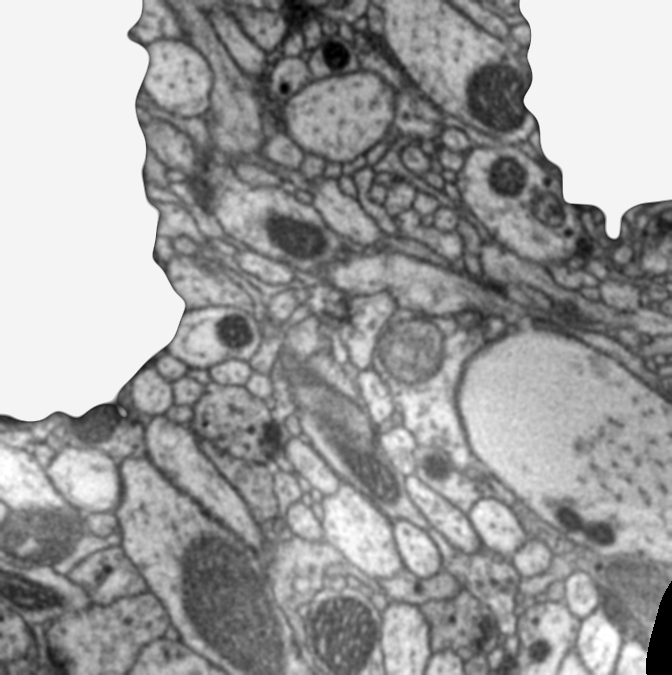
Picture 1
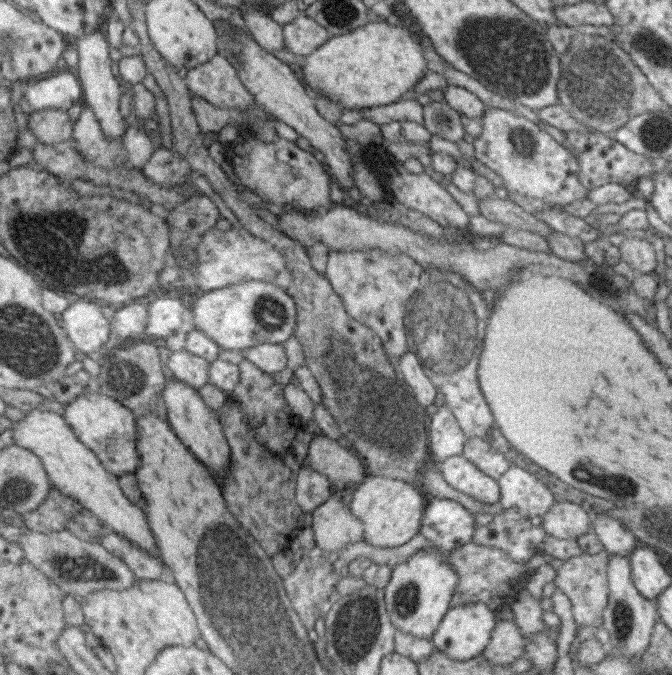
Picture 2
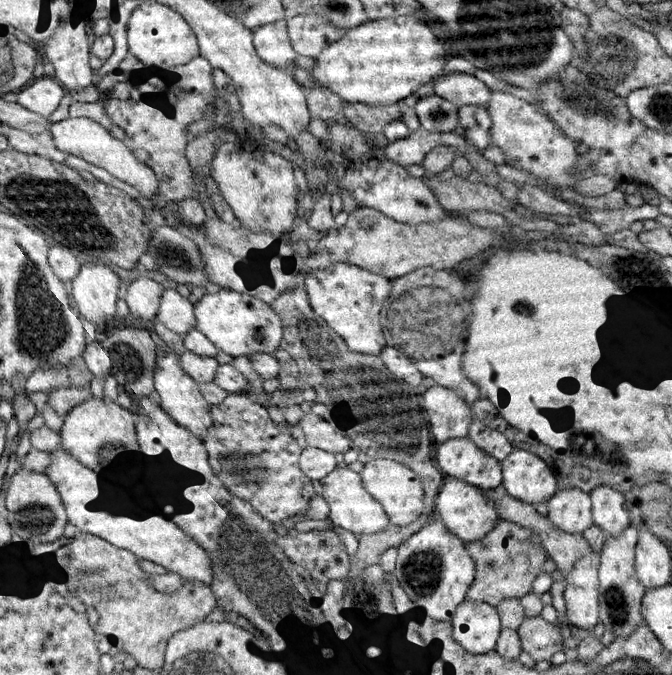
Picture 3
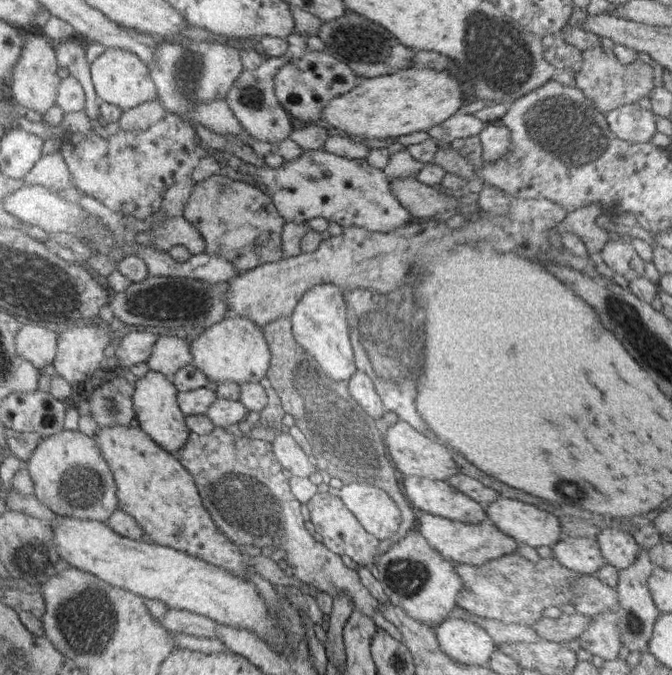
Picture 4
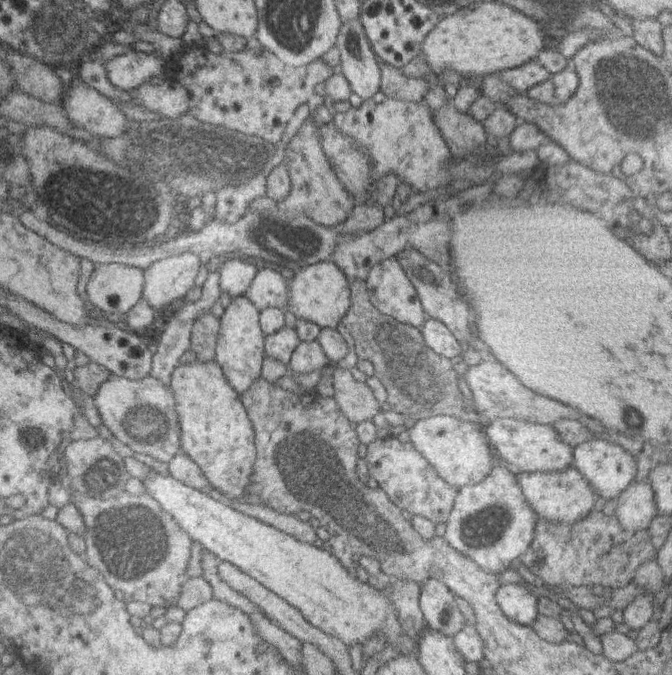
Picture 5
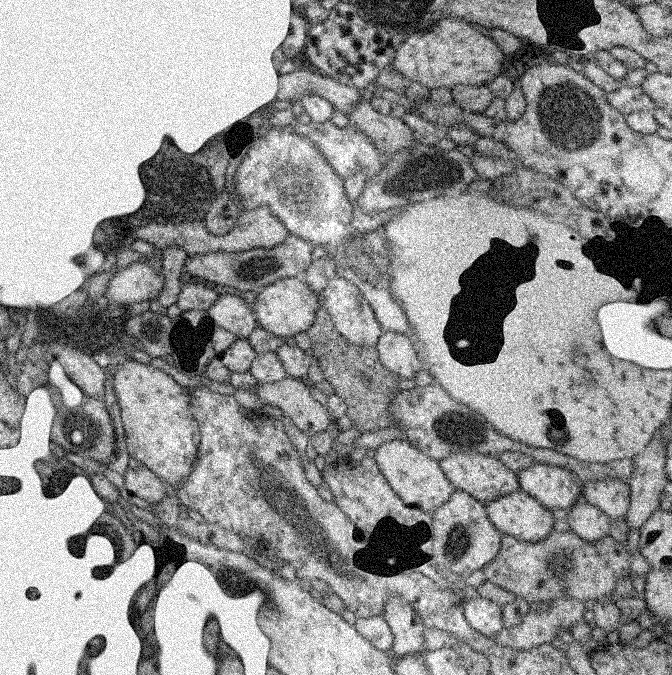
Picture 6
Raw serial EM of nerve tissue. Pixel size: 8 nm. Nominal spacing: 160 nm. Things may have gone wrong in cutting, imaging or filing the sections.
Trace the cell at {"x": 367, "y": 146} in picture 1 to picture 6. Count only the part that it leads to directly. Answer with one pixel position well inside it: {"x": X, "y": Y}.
{"x": 454, "y": 53}

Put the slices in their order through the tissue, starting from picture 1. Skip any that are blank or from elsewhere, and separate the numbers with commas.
1, 2, 3, 4, 5, 6

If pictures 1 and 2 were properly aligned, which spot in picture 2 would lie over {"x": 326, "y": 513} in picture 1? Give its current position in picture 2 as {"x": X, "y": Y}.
{"x": 350, "y": 512}

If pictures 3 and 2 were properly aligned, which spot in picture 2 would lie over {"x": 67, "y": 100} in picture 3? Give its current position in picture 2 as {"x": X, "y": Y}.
{"x": 85, "y": 95}

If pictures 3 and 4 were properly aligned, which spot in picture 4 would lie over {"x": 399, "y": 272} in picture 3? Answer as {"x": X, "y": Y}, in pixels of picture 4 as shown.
{"x": 378, "y": 283}

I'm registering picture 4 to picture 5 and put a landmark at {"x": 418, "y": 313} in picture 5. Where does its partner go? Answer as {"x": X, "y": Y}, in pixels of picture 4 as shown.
{"x": 343, "y": 361}

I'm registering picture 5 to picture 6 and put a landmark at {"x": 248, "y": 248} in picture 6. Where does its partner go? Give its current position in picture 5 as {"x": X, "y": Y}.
{"x": 304, "y": 223}

